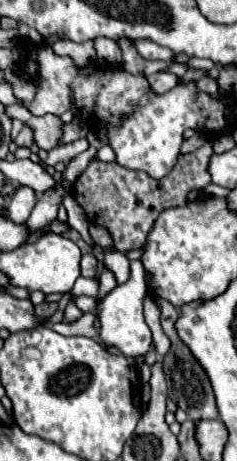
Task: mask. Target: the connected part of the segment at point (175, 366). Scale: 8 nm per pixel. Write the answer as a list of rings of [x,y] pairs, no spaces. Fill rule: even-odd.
[[[153,297],[155,303],[159,305],[161,309],[161,325],[163,325],[163,331],[169,335],[173,347],[171,351],[163,357],[163,363],[165,363],[165,375],[167,375],[167,387],[169,387],[169,397],[177,403],[179,409],[183,409],[191,419],[217,419],[219,413],[217,413],[217,405],[215,405],[215,395],[213,395],[213,389],[211,389],[211,383],[203,371],[203,367],[197,363],[197,359],[193,359],[191,351],[181,343],[181,339],[177,339],[177,333],[173,331],[173,319],[177,319],[177,311],[175,307],[161,299],[161,297]]]

